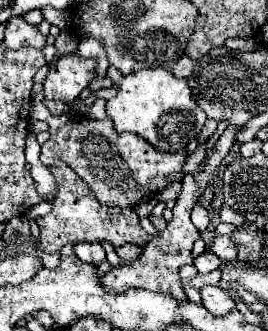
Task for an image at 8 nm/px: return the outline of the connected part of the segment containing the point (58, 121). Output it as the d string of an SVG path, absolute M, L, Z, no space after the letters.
M42 101L31 104L31 121L47 122L51 138L41 146L41 162L51 166L55 160L63 160L79 178L87 182L91 192L103 204L115 204L119 208L133 208L143 198L157 194L165 188L165 174L181 180L181 168L187 154L155 152L145 140L135 134L119 134L111 128L111 120L91 120L81 112L67 112L53 116Z

